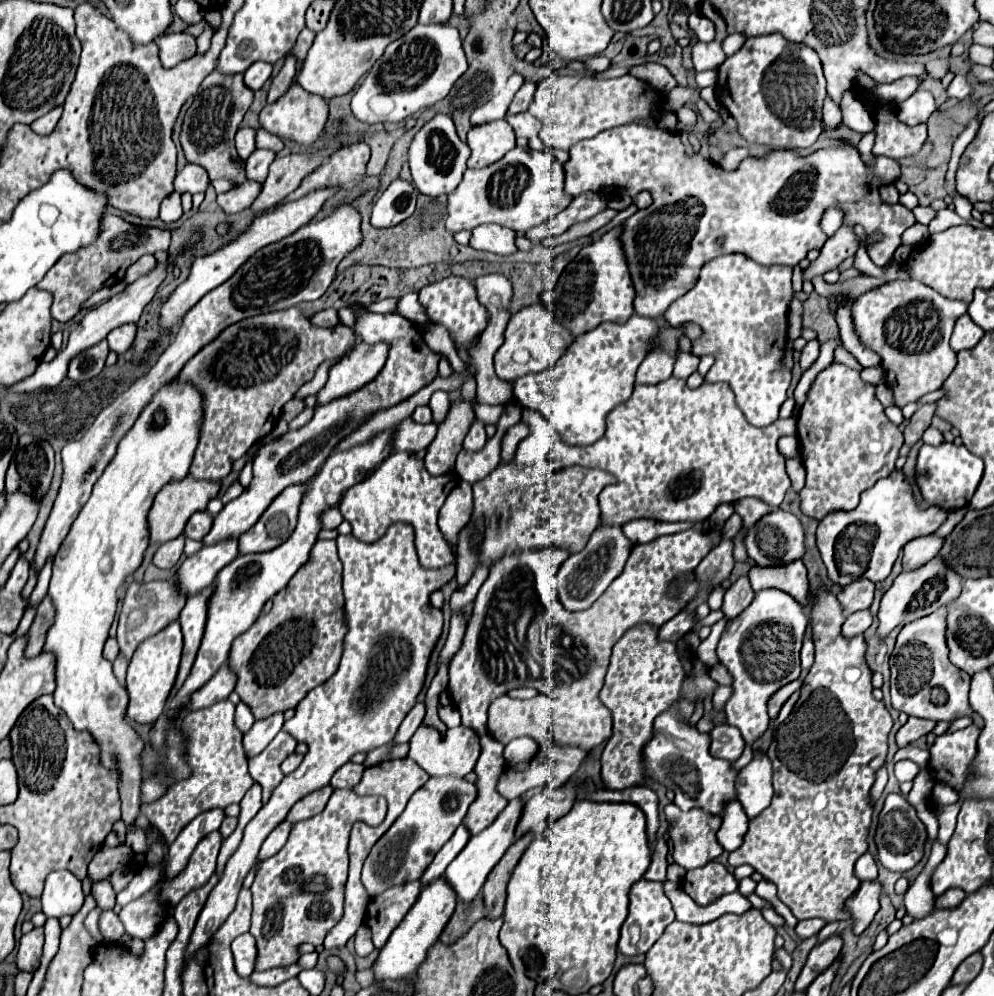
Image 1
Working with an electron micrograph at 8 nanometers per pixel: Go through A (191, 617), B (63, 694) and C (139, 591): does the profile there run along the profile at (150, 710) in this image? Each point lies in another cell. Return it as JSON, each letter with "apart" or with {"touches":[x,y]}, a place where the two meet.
{"A":{"touches":[180,657]},"B":{"touches":[127,704]},"C":{"touches":[150,638]}}

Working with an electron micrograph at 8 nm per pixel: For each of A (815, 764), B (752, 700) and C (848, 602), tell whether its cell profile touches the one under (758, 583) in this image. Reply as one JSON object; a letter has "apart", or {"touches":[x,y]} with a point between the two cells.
{"A":{"touches":[806,599]},"B":{"touches":[783,591]},"C":"apart"}

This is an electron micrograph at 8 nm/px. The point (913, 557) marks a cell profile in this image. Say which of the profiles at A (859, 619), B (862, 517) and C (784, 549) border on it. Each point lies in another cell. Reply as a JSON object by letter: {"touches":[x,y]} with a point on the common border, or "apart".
{"A":"apart","B":{"touches":[916,537]},"C":"apart"}

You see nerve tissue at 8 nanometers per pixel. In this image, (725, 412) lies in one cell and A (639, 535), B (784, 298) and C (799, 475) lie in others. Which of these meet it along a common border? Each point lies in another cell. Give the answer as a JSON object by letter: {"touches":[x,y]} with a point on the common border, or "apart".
{"A":{"touches":[657,520]},"B":{"touches":[738,405]},"C":{"touches":[787,473]}}

